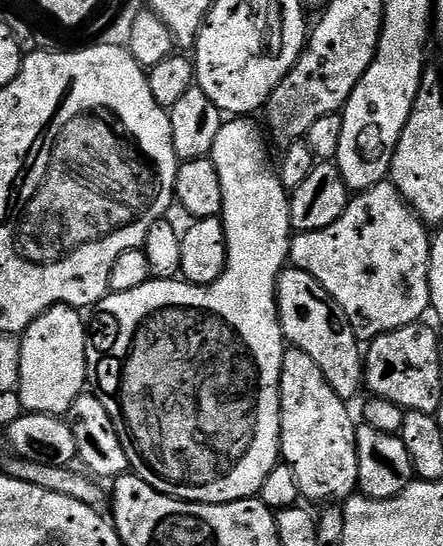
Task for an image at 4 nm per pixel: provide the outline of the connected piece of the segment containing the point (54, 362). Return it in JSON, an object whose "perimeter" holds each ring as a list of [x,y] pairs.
{"perimeter":[[[57,304],[40,314],[21,333],[20,378],[16,389],[23,409],[36,414],[65,417],[72,402],[87,387],[86,345],[88,324],[82,321],[83,313],[66,304]]]}

